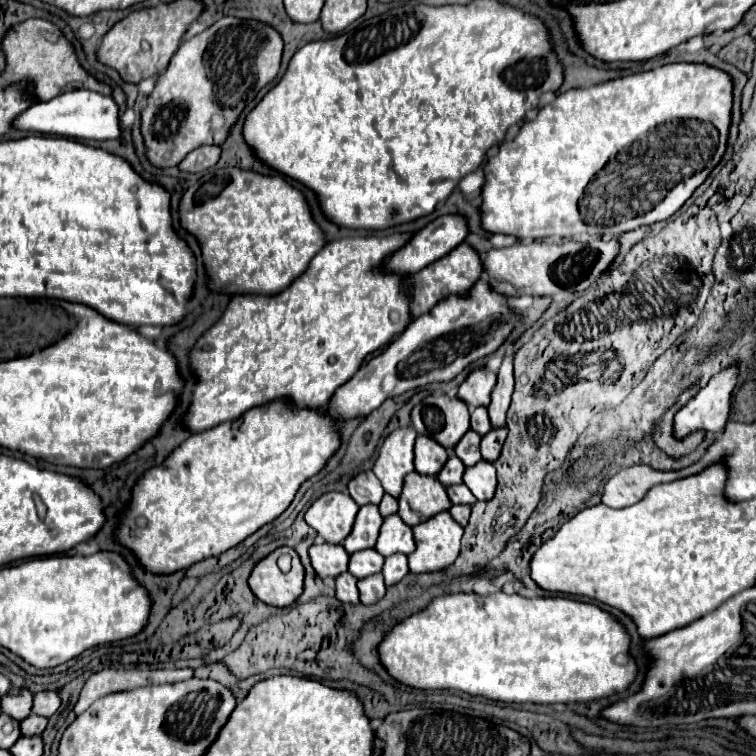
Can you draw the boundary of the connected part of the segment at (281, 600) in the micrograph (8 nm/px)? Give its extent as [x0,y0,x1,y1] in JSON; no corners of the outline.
[248,546,304,608]

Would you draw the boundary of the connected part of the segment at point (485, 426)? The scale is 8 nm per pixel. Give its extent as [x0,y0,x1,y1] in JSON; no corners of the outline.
[470,408,492,436]

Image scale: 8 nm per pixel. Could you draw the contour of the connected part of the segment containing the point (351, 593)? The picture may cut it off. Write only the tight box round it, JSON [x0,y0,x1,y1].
[336,572,358,604]

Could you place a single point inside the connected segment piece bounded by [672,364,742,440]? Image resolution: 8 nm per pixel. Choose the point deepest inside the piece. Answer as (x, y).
(709, 410)

